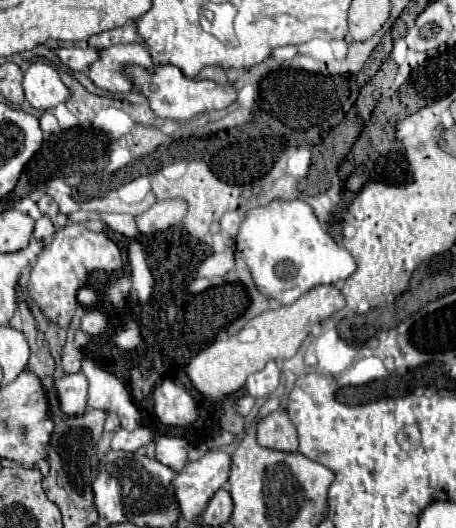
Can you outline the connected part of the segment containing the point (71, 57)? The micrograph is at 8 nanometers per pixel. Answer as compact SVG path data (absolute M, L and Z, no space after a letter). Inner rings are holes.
M54 48L54 52L74 72L86 72L98 60L96 48Z

